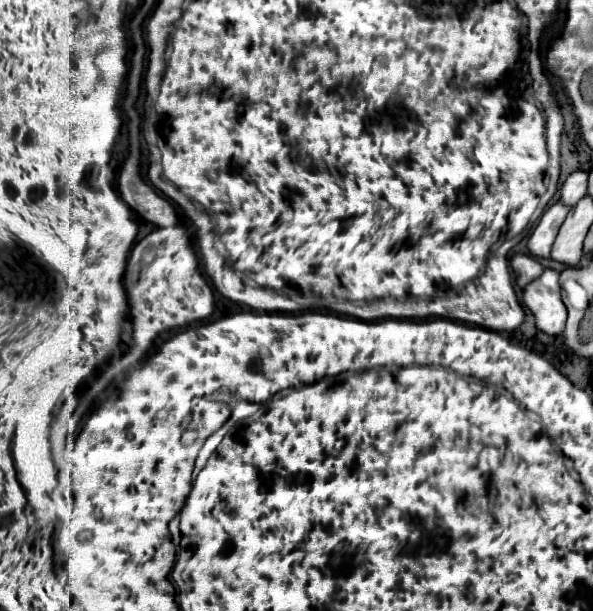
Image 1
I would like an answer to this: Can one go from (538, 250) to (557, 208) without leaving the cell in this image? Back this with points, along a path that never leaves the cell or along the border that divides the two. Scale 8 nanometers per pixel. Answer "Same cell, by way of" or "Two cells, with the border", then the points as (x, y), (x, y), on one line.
Same cell, by way of (538, 242)

